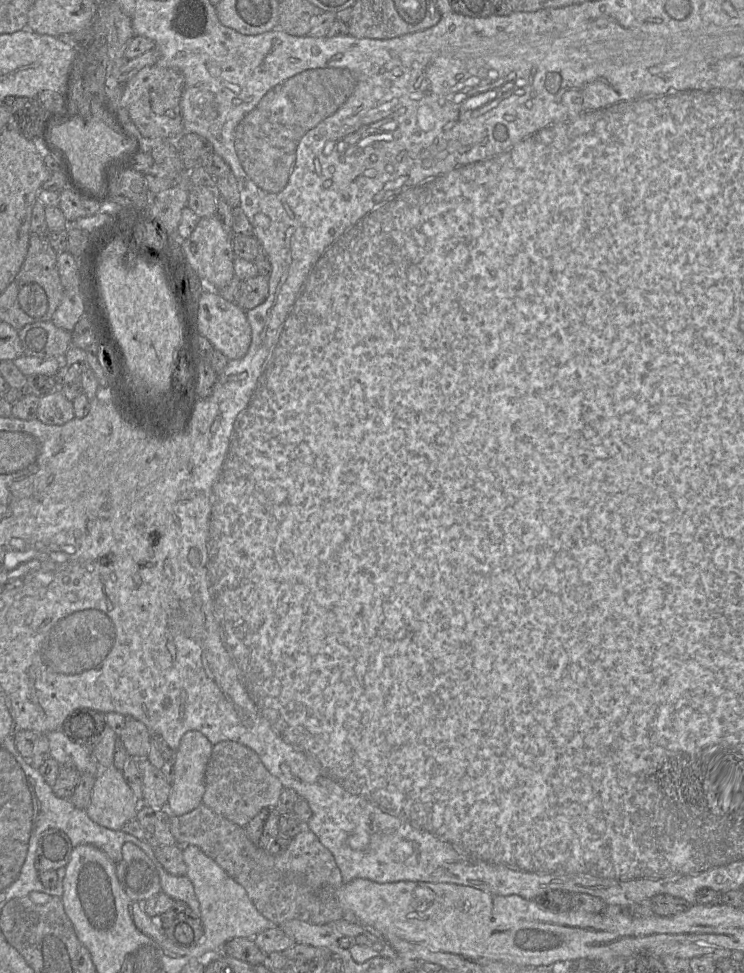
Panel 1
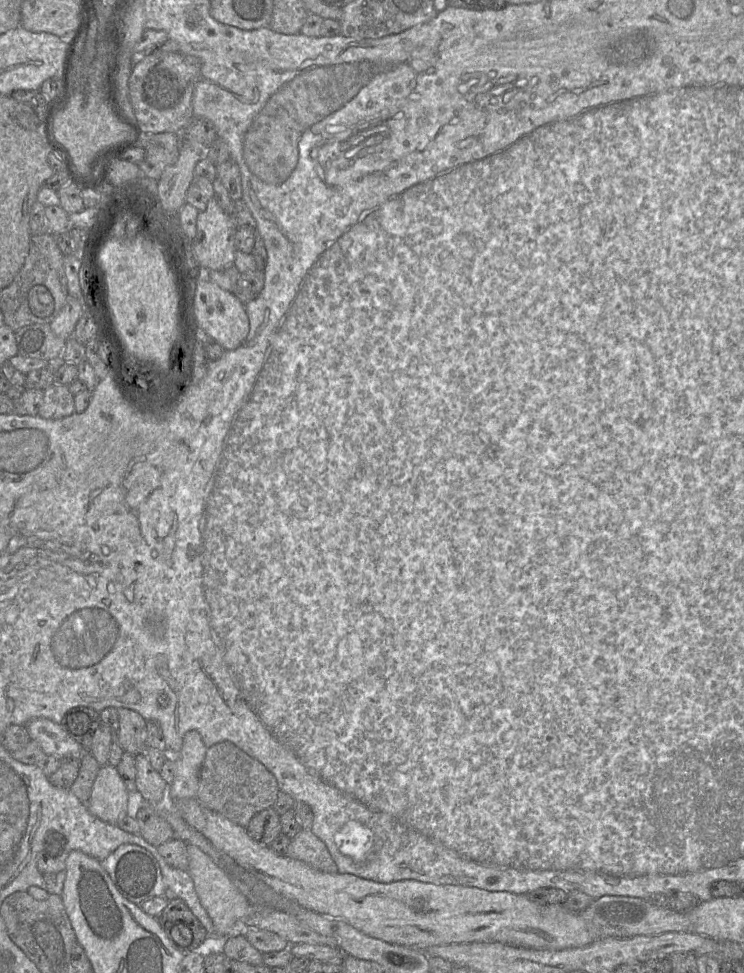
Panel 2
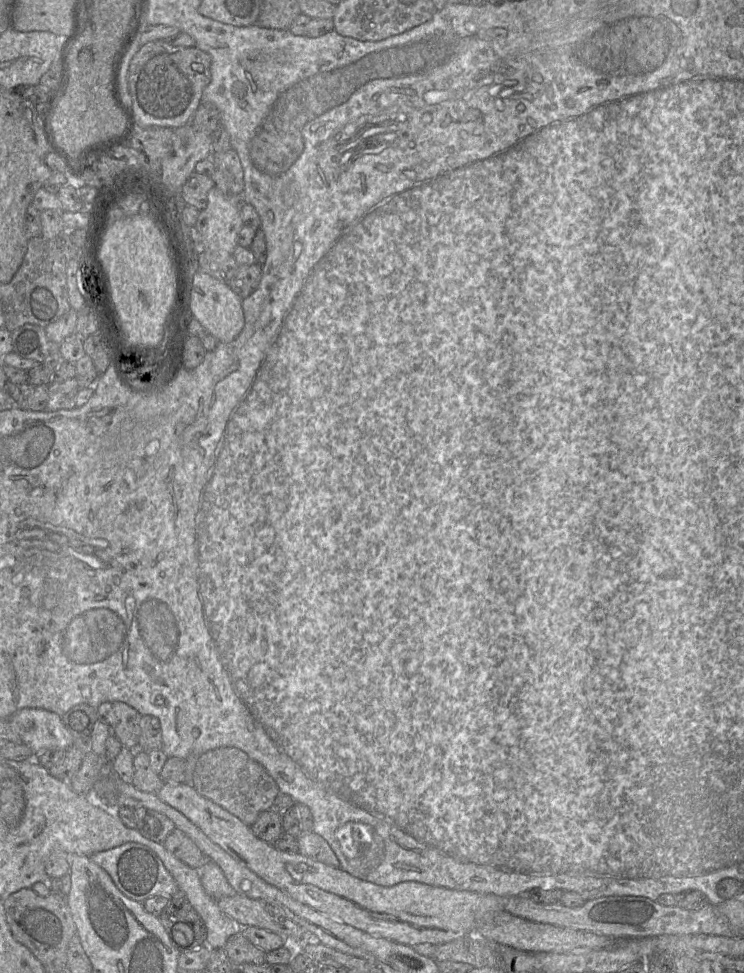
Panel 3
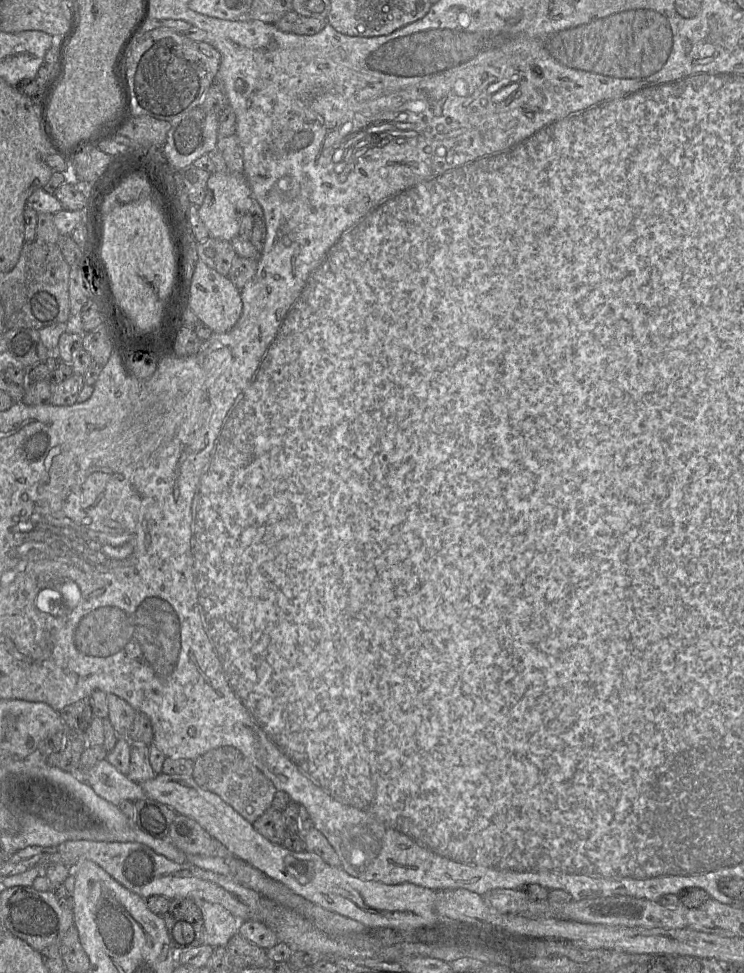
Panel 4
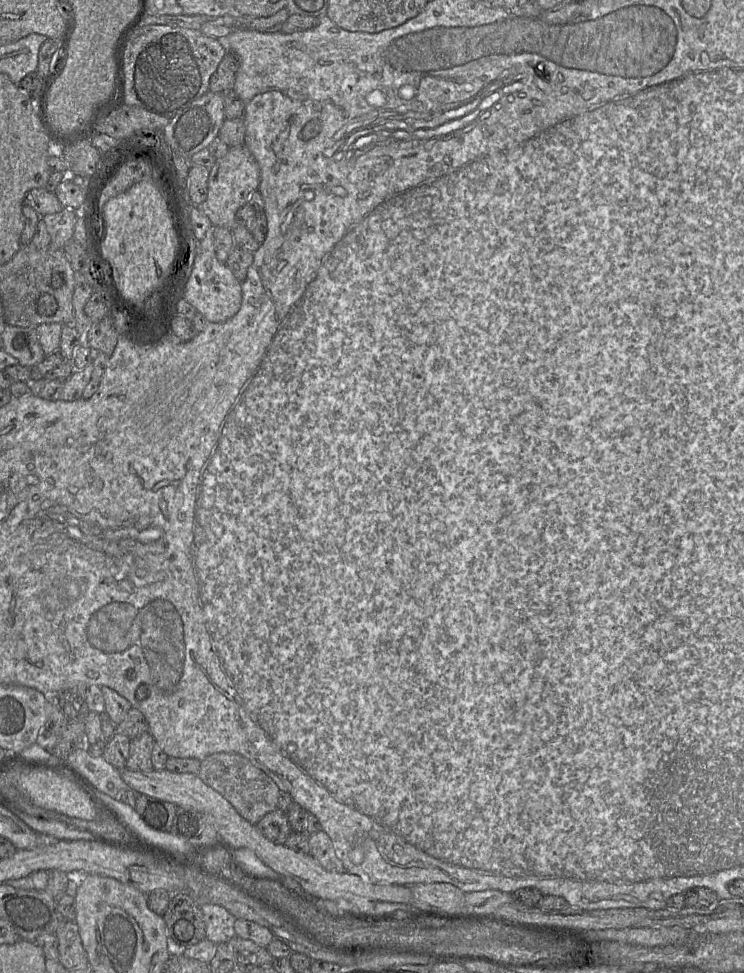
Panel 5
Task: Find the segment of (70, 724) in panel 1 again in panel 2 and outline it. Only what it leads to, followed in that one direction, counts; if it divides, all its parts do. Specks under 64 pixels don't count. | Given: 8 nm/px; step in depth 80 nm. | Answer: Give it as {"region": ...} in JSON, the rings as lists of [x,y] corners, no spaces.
{"region":[[[78,706],[64,715],[60,725],[71,738],[90,752],[94,734],[101,723],[100,712],[90,707]]]}

